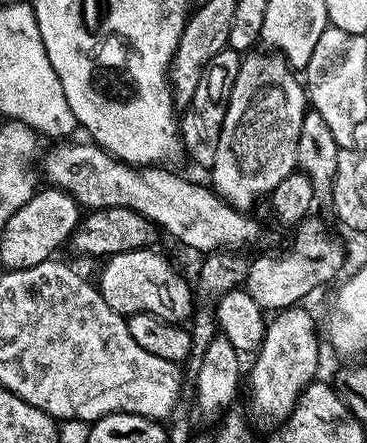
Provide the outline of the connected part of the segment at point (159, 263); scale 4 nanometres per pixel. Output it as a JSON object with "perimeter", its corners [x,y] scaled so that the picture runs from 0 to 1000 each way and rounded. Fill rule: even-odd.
{"perimeter":[[[401,555],[292,582],[262,628],[272,670],[283,670],[283,682],[335,716],[403,707],[460,729],[504,731],[534,695],[518,648],[436,569],[414,564]]]}

